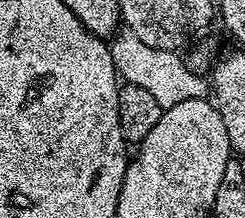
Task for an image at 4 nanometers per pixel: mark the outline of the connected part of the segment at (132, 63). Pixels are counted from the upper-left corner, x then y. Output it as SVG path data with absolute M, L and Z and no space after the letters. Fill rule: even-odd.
M127 29L118 30L117 34L112 36L109 52L118 76L125 83L139 85L139 89L147 89L147 93L151 93L151 97L159 101L162 109L179 105L179 101L204 99L210 94L211 87L206 76L191 70L188 62L178 52L151 49L151 45L139 41L139 37L135 37L135 33Z

